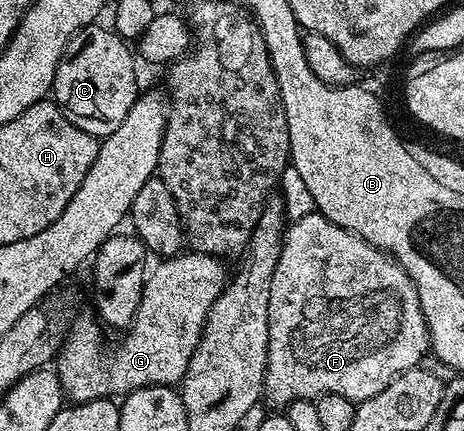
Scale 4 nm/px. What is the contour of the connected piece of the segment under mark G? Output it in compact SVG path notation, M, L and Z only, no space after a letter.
M185 252L158 261L154 270L148 271L145 287L141 290L141 303L129 329L120 335L121 342L108 346L101 339L103 326L96 317L77 318L71 322L71 329L65 336L64 343L55 359L55 373L61 381L62 395L70 403L90 402L96 398L124 396L131 390L144 386L176 387L187 372L187 364L195 352L205 330L205 321L211 312L211 304L221 295L227 281L227 270L220 257L212 254Z

